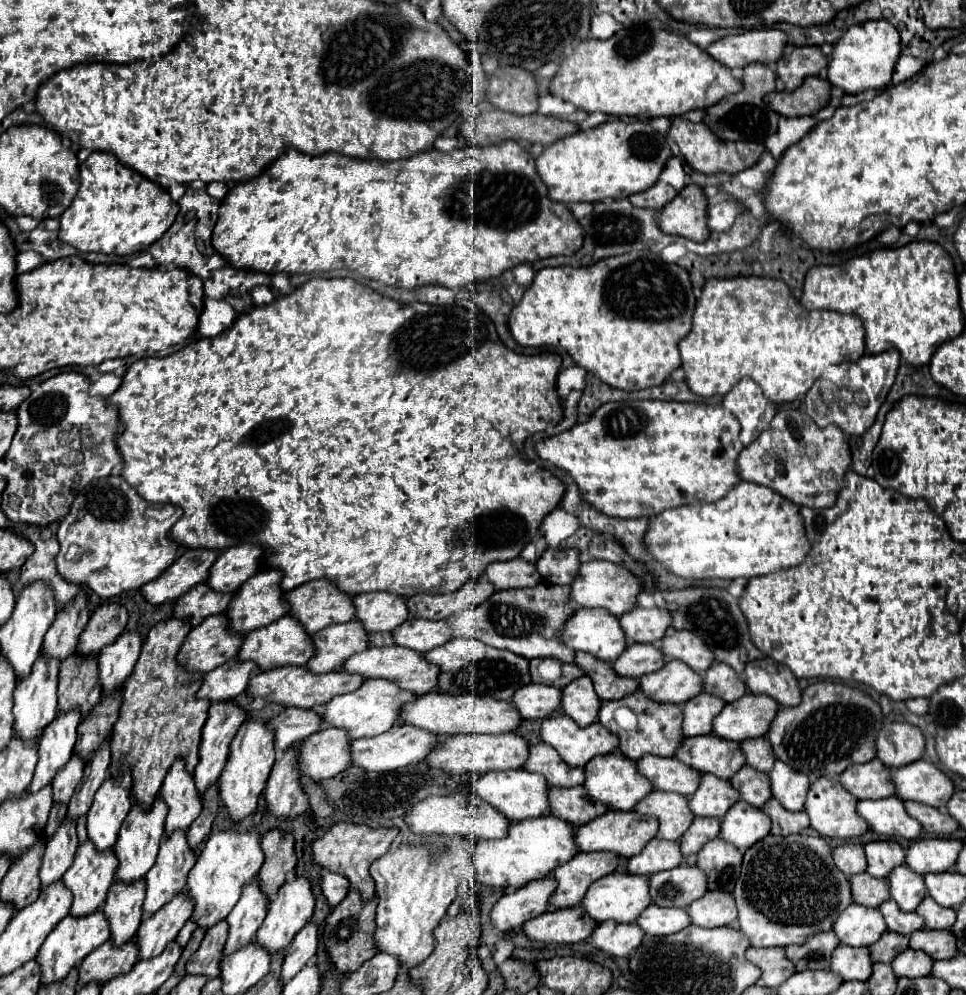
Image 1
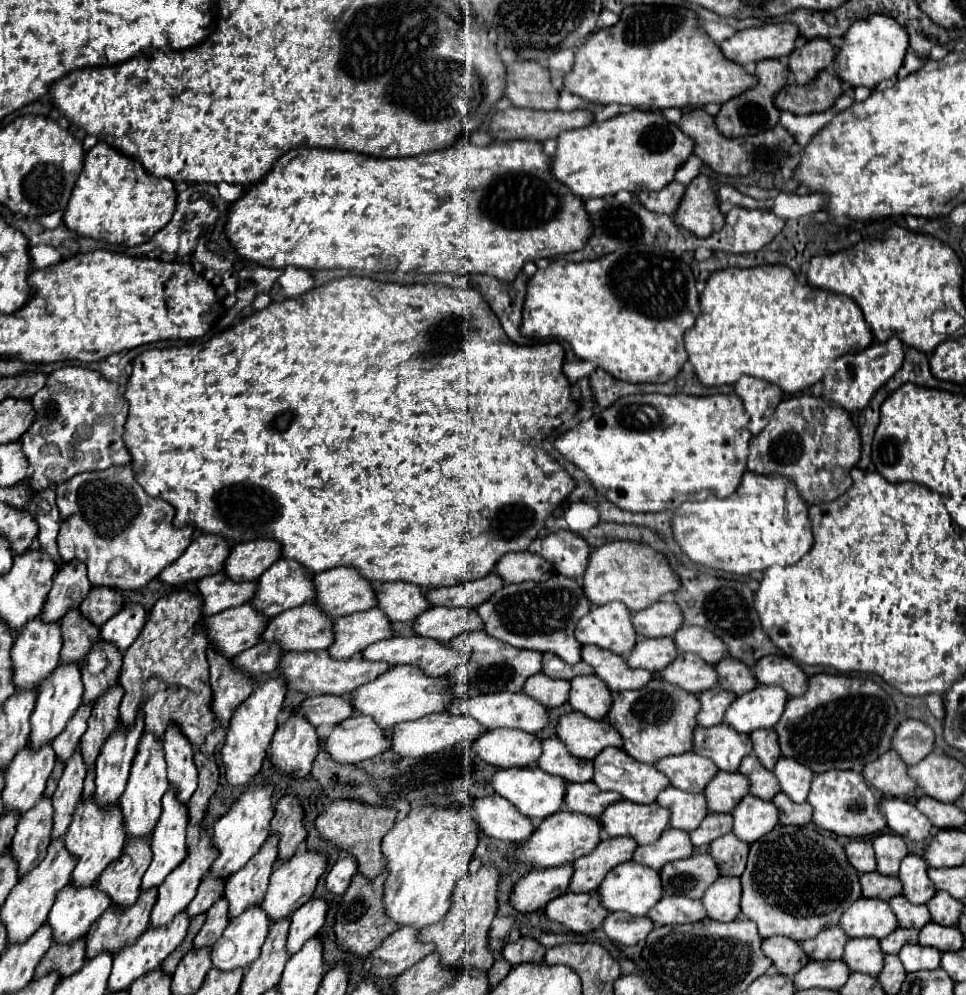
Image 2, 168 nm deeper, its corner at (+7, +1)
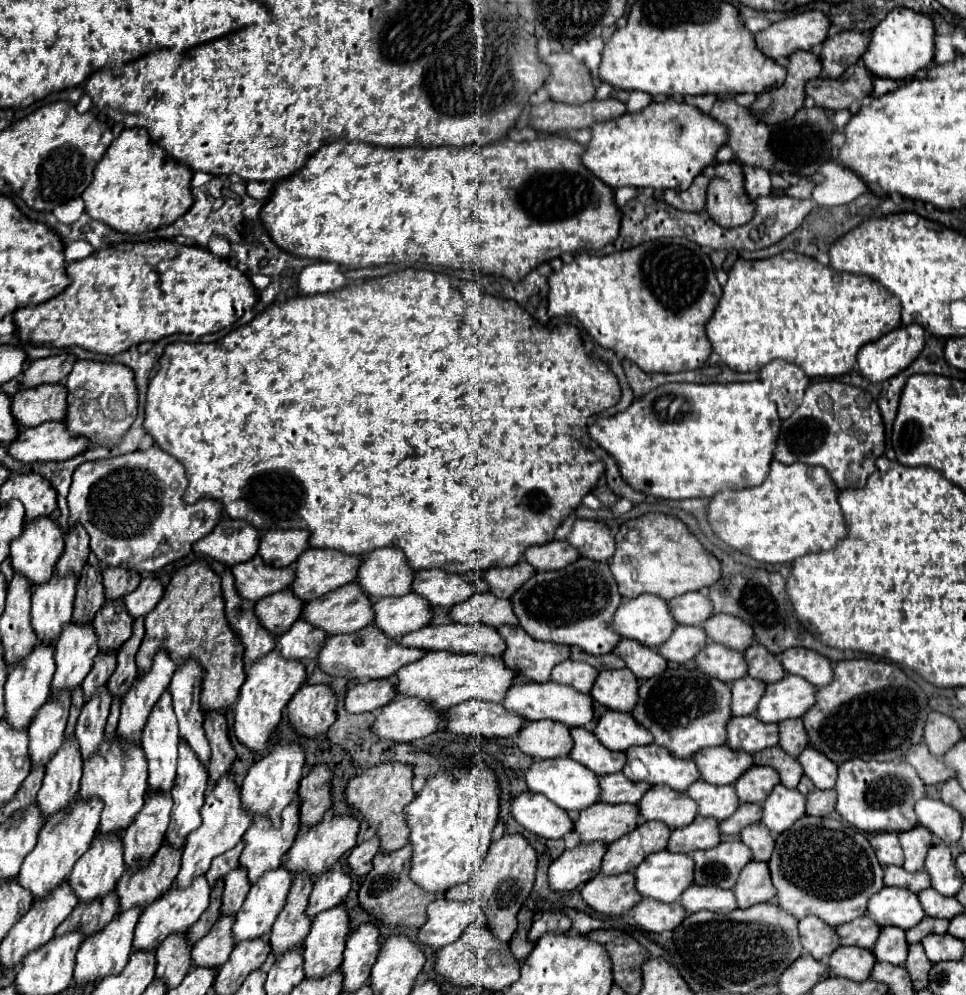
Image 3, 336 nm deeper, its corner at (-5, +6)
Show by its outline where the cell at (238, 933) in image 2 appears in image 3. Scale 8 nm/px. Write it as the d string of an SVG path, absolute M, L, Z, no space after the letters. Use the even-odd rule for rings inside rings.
M278 866L272 872L264 872L246 894L246 900L236 914L232 926L234 940L254 940L266 938L280 908L284 906L284 896L292 884L292 874L288 868Z

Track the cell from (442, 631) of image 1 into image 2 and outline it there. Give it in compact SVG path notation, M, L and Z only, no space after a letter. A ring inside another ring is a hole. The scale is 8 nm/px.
M430 607L428 611L420 613L412 621L412 631L418 637L430 637L440 643L446 643L458 635L468 631L482 629L482 621L476 609L444 609L444 607Z

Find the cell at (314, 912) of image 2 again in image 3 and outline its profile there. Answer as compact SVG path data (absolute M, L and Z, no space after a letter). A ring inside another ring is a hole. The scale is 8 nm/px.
M342 868L328 870L322 876L318 876L314 880L314 888L310 894L310 904L306 908L306 914L314 918L318 912L328 910L334 904L340 904L350 892L350 884L352 884L352 878Z

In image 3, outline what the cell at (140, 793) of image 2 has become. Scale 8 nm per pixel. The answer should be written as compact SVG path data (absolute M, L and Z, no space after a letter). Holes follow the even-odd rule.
M168 690L154 704L144 730L142 730L142 748L148 758L148 786L156 790L170 790L176 778L176 758L178 758L178 722L172 708L172 696Z

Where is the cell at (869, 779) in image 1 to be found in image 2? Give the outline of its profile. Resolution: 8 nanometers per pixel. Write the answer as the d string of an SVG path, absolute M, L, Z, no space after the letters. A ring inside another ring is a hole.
M886 751L876 761L866 763L862 767L862 775L886 797L904 797L916 789L916 783L906 775L906 765L892 751Z

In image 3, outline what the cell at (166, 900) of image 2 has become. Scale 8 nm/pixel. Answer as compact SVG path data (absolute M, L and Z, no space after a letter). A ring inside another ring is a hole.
M226 772L206 794L206 802L200 808L200 816L202 816L202 824L188 834L186 844L184 844L184 854L182 854L182 868L180 874L176 878L176 884L180 888L186 888L192 878L206 874L210 868L210 862L224 854L226 850L234 848L238 840L242 840L242 834L246 832L246 828L252 824L252 816L250 812L242 806L240 802L240 786L234 780L234 774Z

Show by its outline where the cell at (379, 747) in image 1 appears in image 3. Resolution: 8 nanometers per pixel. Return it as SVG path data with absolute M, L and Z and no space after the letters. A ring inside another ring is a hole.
M468 700L450 708L446 714L446 730L454 734L482 734L486 738L510 738L522 730L526 718L506 710L502 704Z

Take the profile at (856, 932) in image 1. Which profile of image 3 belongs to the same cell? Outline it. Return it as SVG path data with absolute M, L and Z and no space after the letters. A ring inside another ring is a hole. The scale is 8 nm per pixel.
M884 888L868 902L868 916L880 926L912 928L924 918L918 896L906 888Z

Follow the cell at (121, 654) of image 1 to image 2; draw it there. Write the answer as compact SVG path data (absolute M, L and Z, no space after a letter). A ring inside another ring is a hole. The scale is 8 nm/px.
M124 605L118 617L112 617L112 621L106 621L100 627L100 637L106 643L112 643L120 653L124 653L140 635L140 629L144 627L146 613L142 605Z

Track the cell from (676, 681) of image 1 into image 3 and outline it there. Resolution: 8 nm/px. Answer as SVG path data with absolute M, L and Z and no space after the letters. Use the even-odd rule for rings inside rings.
M708 644L698 652L694 658L696 666L702 668L702 672L722 680L722 682L734 682L748 674L748 664L744 660L744 652L732 650L722 644Z

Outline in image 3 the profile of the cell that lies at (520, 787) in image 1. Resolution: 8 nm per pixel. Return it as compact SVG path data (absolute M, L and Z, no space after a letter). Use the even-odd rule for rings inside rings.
M568 756L552 758L552 760L536 760L530 766L530 770L526 770L526 782L532 792L544 794L548 800L552 800L554 804L558 804L568 812L580 812L592 806L594 802L598 802L600 796L598 776Z

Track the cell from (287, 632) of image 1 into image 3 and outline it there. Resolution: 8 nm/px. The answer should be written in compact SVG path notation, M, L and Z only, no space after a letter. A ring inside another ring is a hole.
M350 582L308 602L302 610L302 618L328 634L348 634L368 626L374 620L372 612L372 600L356 582Z

